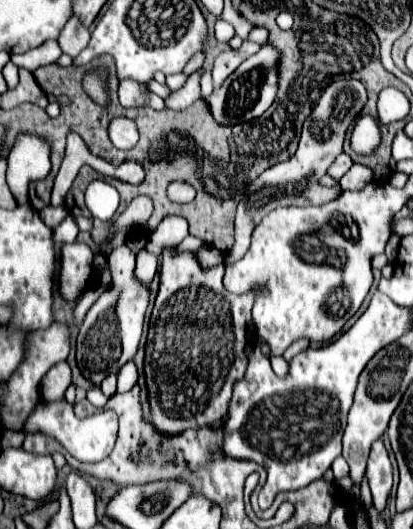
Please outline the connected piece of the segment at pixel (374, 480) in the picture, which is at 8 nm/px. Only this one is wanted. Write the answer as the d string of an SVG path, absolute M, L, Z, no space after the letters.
M382 439L374 441L374 445L370 449L366 477L368 477L370 489L372 489L374 509L378 513L382 513L386 507L388 495L390 495L390 489L392 489L392 465L390 465L390 457L388 457L388 451L386 451Z

